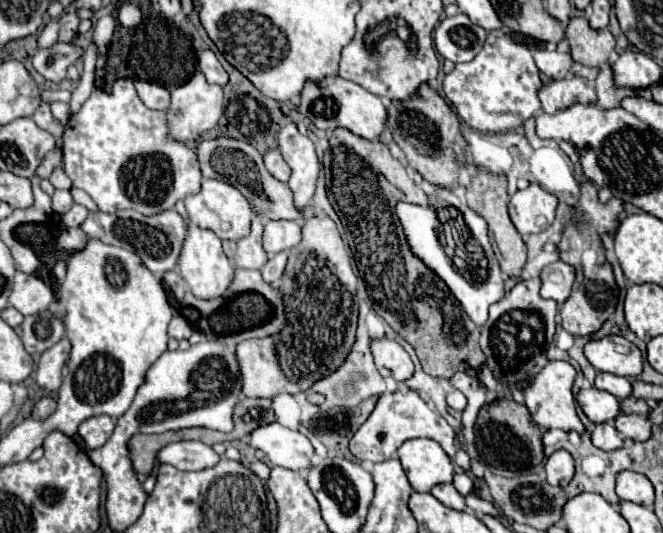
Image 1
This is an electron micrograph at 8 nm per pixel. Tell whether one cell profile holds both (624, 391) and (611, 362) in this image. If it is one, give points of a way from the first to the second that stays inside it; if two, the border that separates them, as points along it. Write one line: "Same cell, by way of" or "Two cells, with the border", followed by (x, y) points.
Two cells, with the border (598, 373), (608, 372), (609, 374), (616, 374), (617, 376), (626, 376), (632, 379)

